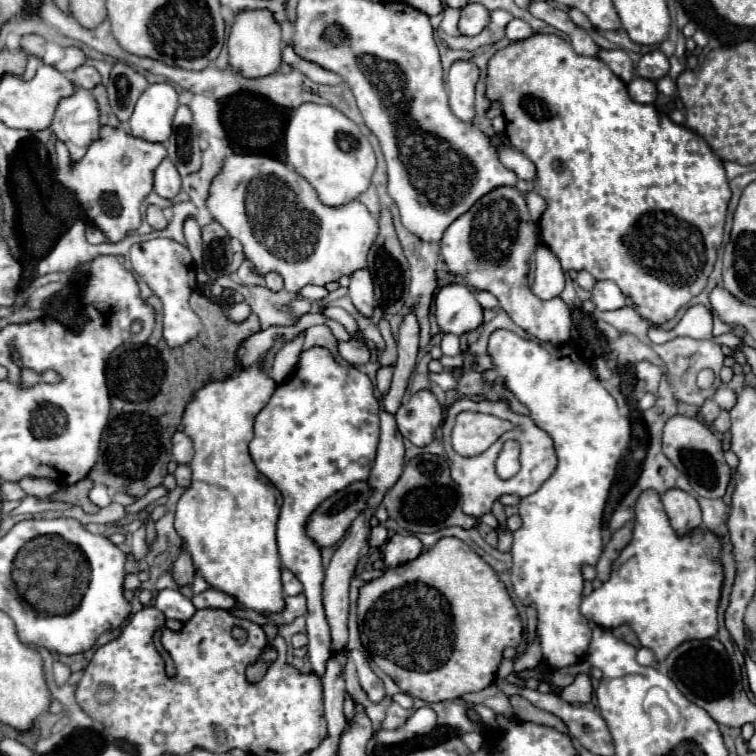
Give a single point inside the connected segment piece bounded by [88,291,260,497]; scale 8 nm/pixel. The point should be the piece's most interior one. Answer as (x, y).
(150, 384)

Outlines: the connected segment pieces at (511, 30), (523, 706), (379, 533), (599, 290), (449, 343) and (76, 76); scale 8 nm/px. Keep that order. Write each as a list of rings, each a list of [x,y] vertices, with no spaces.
[[[512,19],[508,25],[506,25],[506,37],[510,41],[520,41],[520,39],[526,39],[530,37],[534,31],[530,29],[530,25],[522,19]]]
[[[510,697],[510,703],[514,707],[514,715],[520,719],[520,721],[532,721],[532,723],[540,723],[540,725],[548,725],[548,727],[554,727],[556,731],[560,733],[568,733],[568,727],[566,723],[556,717],[554,713],[548,713],[548,711],[542,711],[538,707],[534,707],[532,703],[528,703],[524,697]]]
[[[378,525],[378,527],[372,527],[370,545],[372,545],[372,547],[380,547],[380,545],[384,545],[386,541],[388,541],[388,531],[386,531],[386,527],[382,527],[382,525]]]
[[[596,281],[594,289],[592,289],[592,301],[594,301],[596,309],[600,309],[600,311],[620,309],[626,305],[626,297],[612,281]]]
[[[446,333],[440,347],[442,347],[444,355],[458,355],[460,353],[460,339],[456,335],[452,335],[452,333]]]
[[[82,65],[82,67],[74,69],[74,71],[70,73],[70,77],[72,77],[72,81],[74,81],[78,87],[82,87],[82,89],[92,89],[94,85],[100,83],[98,71],[96,71],[94,67],[90,67],[90,65]]]

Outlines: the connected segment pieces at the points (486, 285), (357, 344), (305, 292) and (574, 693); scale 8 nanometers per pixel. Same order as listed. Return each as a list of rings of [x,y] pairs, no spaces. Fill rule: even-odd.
[[[496,187],[488,195],[480,197],[470,211],[460,215],[448,231],[444,231],[444,239],[440,241],[440,253],[444,257],[444,263],[448,265],[448,271],[462,277],[466,285],[472,285],[474,289],[490,291],[500,307],[510,315],[510,319],[528,331],[532,337],[536,337],[542,343],[550,343],[552,347],[560,347],[564,343],[572,341],[572,317],[568,305],[556,297],[550,301],[536,299],[528,287],[526,275],[528,275],[528,259],[536,249],[536,233],[534,233],[534,221],[530,219],[526,199],[516,187]]]
[[[356,339],[340,341],[338,351],[352,365],[364,365],[370,361],[370,349],[362,341],[356,341]]]
[[[308,285],[308,287],[304,287],[304,289],[300,291],[300,295],[302,295],[302,297],[306,297],[306,299],[312,299],[312,301],[318,301],[318,299],[328,297],[328,289],[326,289],[326,287]]]
[[[578,675],[572,685],[560,691],[560,697],[568,703],[590,703],[592,701],[592,683],[588,675]]]

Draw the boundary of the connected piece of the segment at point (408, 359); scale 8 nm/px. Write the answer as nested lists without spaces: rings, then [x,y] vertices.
[[[408,311],[402,317],[400,329],[398,329],[398,361],[394,365],[394,379],[388,395],[384,397],[384,409],[388,413],[396,413],[400,407],[402,395],[406,391],[408,377],[416,365],[418,355],[418,339],[420,339],[420,323],[414,311]]]

